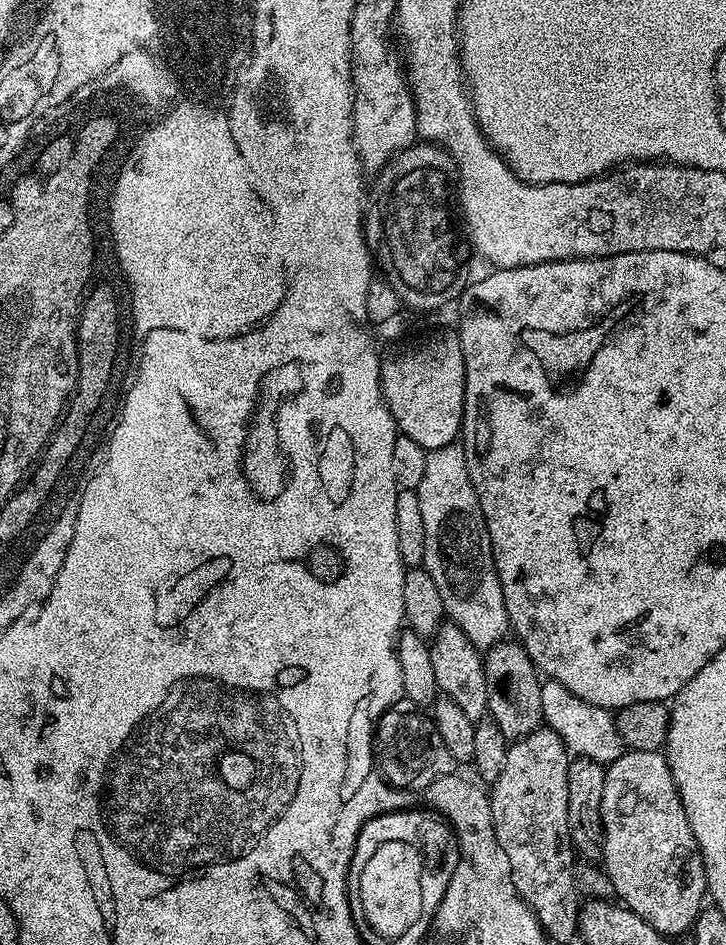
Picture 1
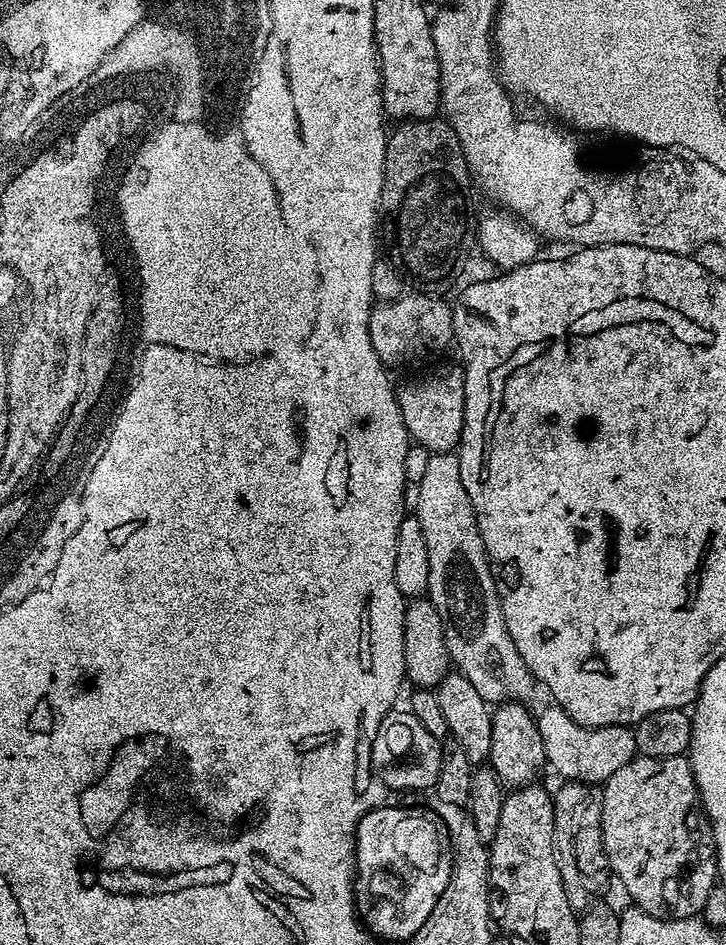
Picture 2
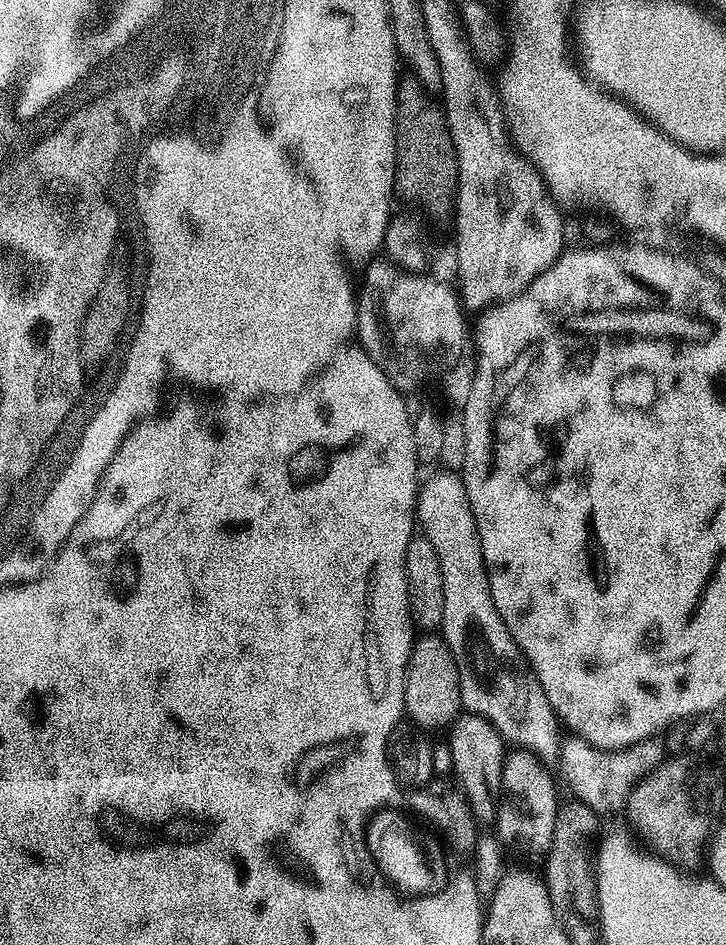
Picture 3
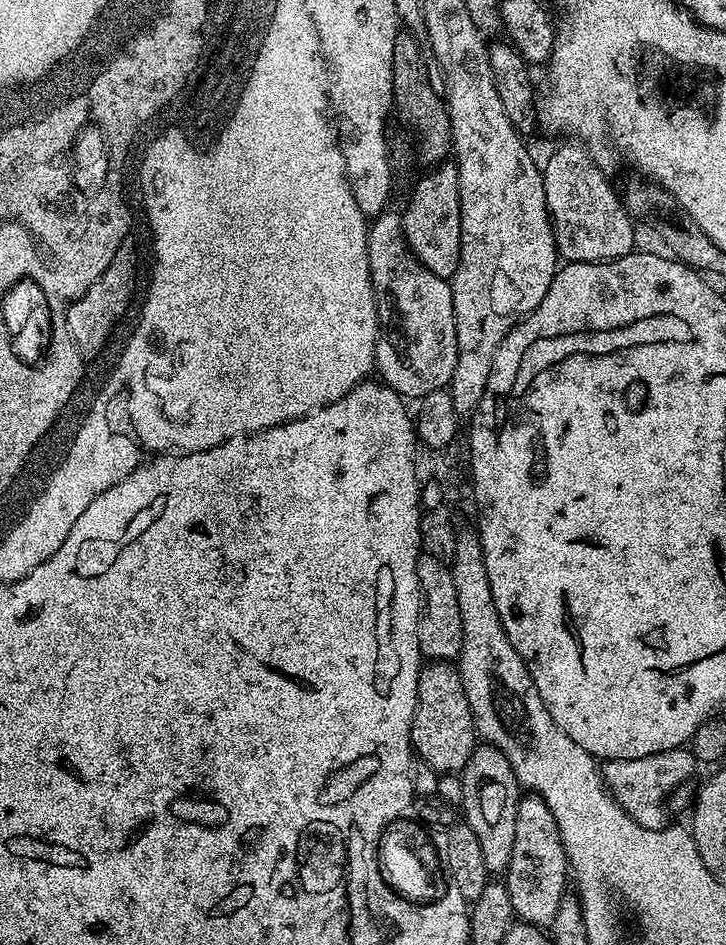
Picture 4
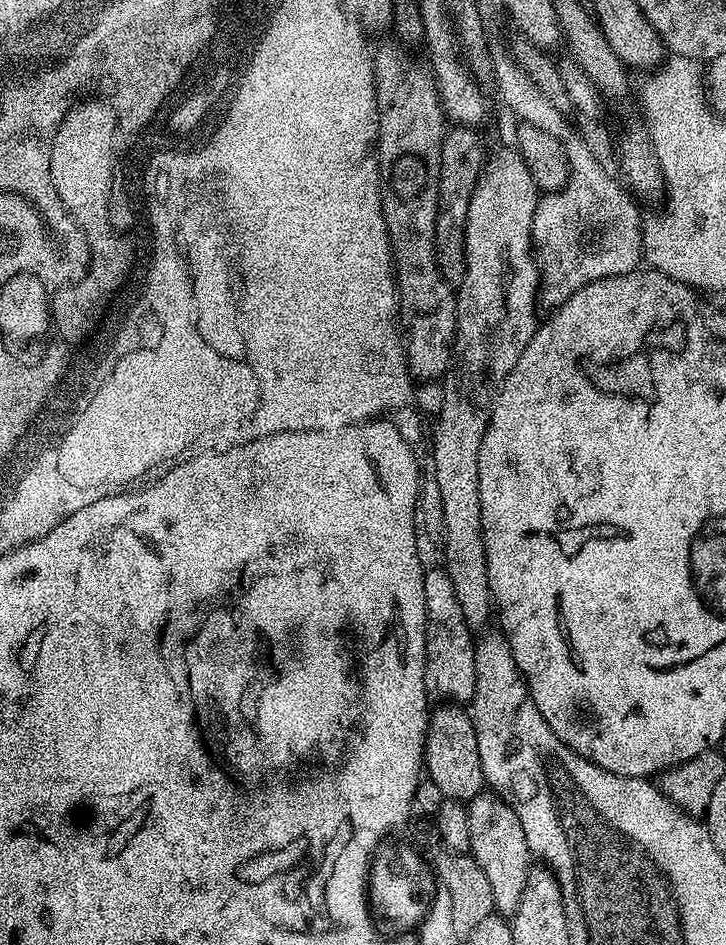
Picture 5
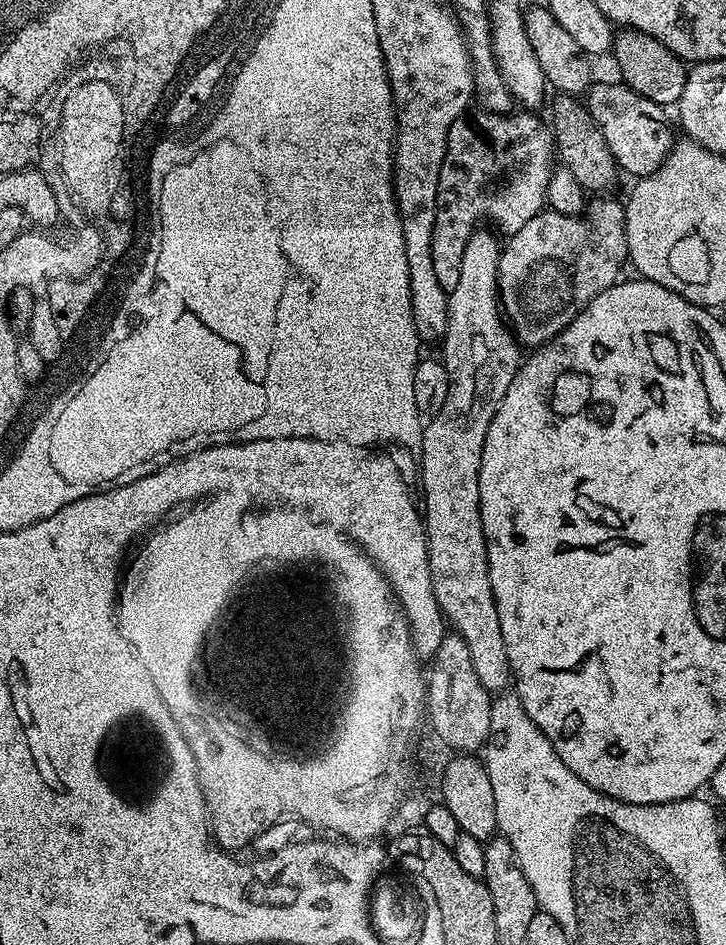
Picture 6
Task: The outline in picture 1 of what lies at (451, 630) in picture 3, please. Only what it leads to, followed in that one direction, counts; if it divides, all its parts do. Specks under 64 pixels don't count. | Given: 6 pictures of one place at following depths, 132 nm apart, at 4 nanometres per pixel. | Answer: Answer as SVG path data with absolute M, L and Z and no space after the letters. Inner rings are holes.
M455 443L427 453L425 474L414 491L426 522L424 567L442 594L444 611L476 648L487 650L505 639L509 631L504 593L492 557L492 543L472 484L470 460Z

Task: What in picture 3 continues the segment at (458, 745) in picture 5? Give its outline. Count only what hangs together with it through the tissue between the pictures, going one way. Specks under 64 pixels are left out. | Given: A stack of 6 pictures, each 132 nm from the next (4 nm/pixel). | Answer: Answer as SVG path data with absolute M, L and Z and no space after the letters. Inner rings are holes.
M424 634L420 641L411 645L408 653L408 673L404 675L404 707L407 715L412 715L411 723L421 730L428 728L447 729L457 716L461 715L460 703L460 675L458 666L454 662L454 654L445 642L443 635Z

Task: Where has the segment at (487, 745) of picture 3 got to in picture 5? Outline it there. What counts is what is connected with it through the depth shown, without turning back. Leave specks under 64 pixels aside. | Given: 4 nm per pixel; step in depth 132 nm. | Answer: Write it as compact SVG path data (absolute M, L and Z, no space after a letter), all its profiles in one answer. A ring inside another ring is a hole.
M488 790L479 792L473 800L467 801L466 807L470 818L470 855L478 862L478 866L482 866L490 882L490 894L494 894L493 909L499 915L510 918L518 910L518 902L522 898L522 890L526 890L526 878L530 871L530 853L526 846L526 836L522 834L522 824L507 802Z

